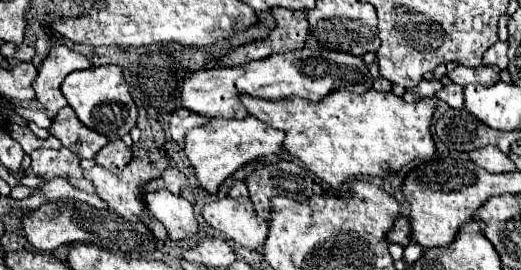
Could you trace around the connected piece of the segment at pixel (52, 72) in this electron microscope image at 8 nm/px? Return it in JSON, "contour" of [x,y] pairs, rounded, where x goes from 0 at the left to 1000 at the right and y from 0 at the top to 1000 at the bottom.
{"contour":[[[129,170],[102,178],[94,207],[79,230],[79,244],[71,252],[75,281],[63,304],[63,333],[71,370],[94,422],[109,422],[129,385],[113,326],[121,289],[140,259],[163,259],[163,252],[175,252],[171,222]]]}

